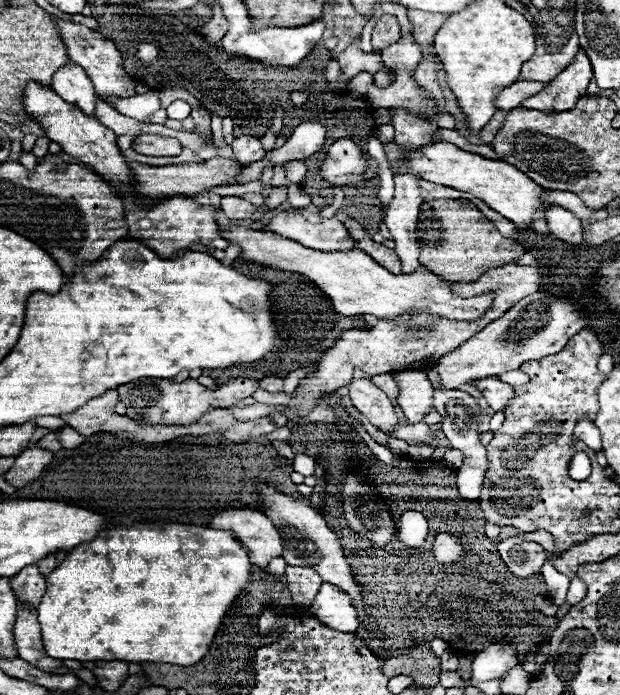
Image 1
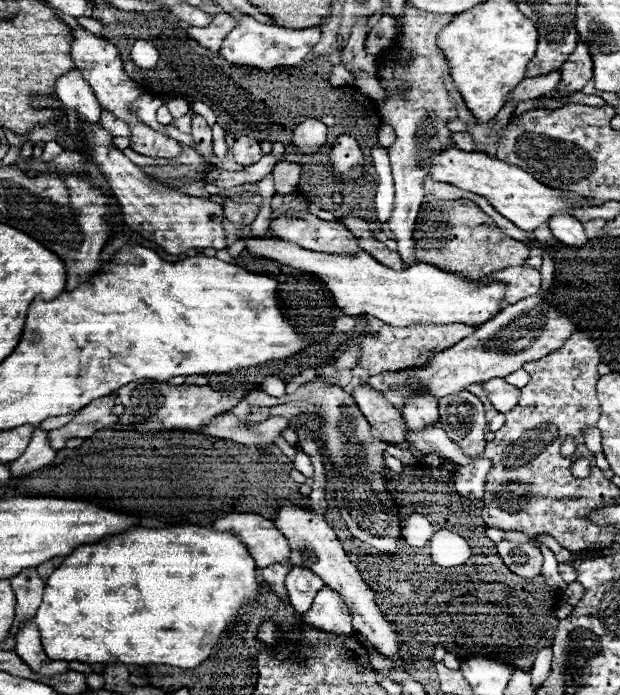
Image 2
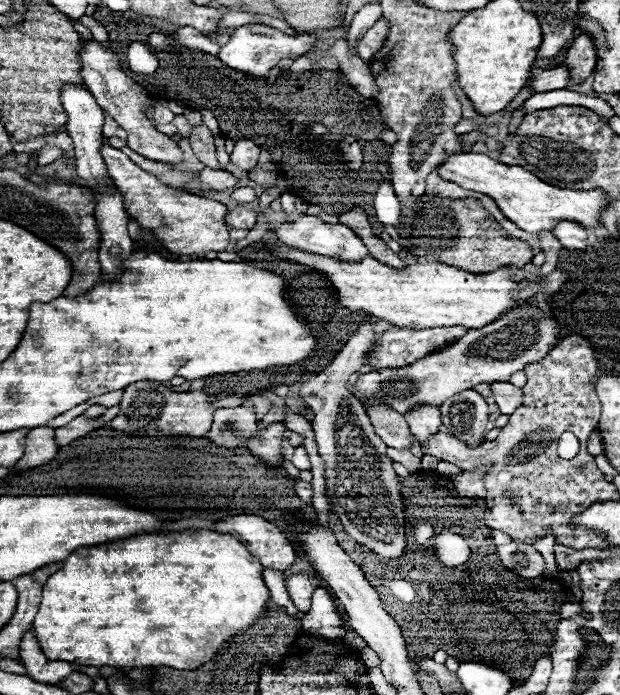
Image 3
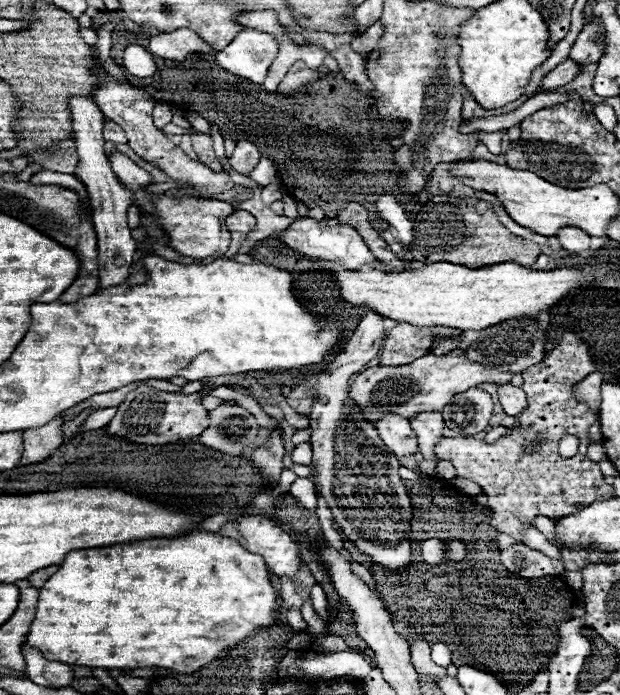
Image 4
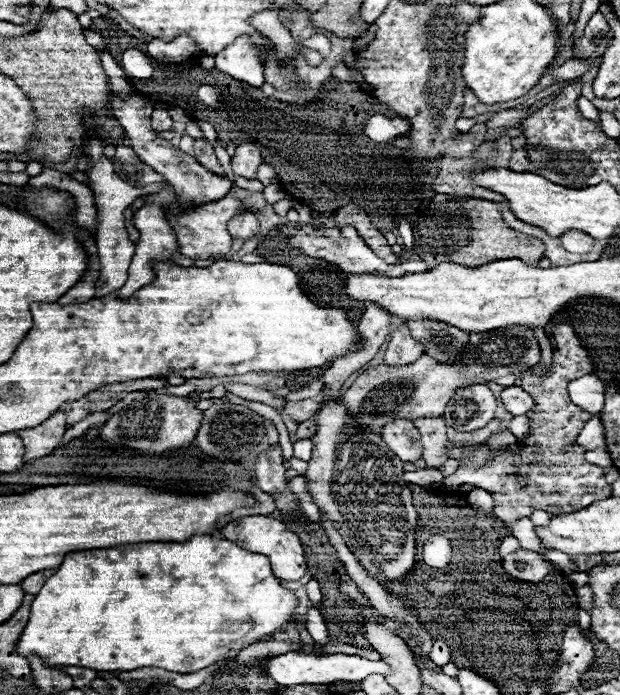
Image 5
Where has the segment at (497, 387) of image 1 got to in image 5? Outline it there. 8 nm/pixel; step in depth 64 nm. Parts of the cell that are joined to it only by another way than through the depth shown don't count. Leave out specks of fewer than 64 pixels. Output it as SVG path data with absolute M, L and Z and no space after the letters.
M512 386L512 388L504 388L500 392L500 398L506 406L506 410L512 416L522 416L526 412L530 412L534 408L534 400L530 398L528 392L524 392L520 386Z

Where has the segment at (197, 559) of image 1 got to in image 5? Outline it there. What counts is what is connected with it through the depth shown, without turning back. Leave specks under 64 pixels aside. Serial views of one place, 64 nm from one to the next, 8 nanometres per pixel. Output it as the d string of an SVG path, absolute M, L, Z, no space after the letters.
M196 534L186 542L140 542L70 552L32 602L30 620L18 640L18 654L40 656L46 664L128 672L158 666L170 672L198 672L230 650L242 650L286 628L296 610L292 592L278 584L270 562L232 540Z

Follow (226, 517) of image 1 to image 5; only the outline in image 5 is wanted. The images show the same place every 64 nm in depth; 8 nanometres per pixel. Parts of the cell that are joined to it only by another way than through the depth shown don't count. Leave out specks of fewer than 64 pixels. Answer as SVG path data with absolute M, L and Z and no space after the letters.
M244 516L238 518L222 528L222 536L236 542L240 548L256 554L268 556L274 576L280 580L300 580L306 570L306 560L304 560L304 550L300 546L300 540L294 532L290 532L282 522L270 518L270 516Z

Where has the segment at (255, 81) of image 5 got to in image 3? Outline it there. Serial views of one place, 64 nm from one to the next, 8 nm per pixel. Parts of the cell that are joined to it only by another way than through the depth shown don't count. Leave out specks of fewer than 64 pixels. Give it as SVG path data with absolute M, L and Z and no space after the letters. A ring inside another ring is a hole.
M246 24L240 26L232 32L232 38L228 40L226 46L222 46L218 58L228 64L232 70L240 70L252 76L266 76L270 68L274 68L282 58L290 58L296 60L300 56L304 56L306 52L312 50L316 42L316 36L312 32L302 32L302 34L284 34L276 28L270 28L266 24ZM252 28L262 28L262 34L254 32Z

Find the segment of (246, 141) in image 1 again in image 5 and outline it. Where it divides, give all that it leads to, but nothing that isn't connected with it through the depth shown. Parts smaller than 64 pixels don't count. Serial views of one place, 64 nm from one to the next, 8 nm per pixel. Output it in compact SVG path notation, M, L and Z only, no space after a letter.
M240 144L232 156L232 172L244 178L256 178L256 170L262 164L260 150L254 144Z

